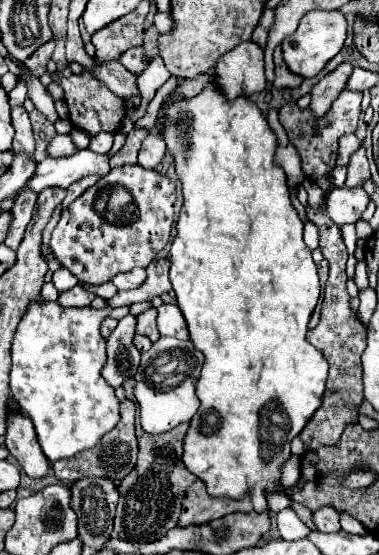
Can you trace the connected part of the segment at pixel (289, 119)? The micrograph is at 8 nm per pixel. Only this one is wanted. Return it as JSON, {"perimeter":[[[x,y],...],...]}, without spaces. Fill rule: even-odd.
{"perimeter":[[[343,90],[339,94],[339,98],[333,102],[331,110],[321,120],[313,120],[311,110],[299,110],[295,102],[289,102],[279,110],[279,122],[283,124],[291,144],[297,148],[297,152],[299,152],[299,156],[303,160],[305,176],[309,176],[309,178],[325,176],[335,168],[333,164],[335,164],[335,156],[337,156],[339,136],[357,130],[359,112],[361,112],[361,96],[363,96],[361,92]]]}

